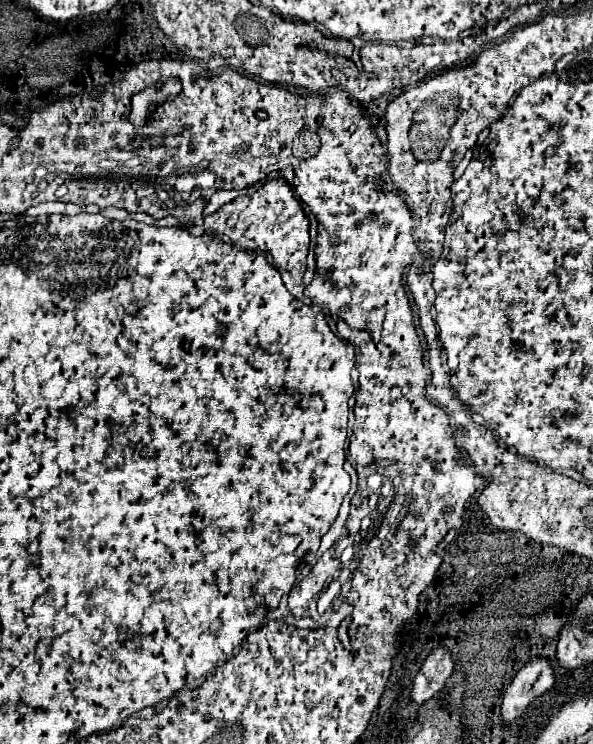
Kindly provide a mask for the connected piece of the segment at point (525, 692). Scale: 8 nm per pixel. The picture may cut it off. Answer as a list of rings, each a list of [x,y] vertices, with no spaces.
[[[530,659],[508,685],[502,701],[502,719],[506,723],[514,721],[522,711],[542,693],[554,685],[554,669],[548,659]]]

